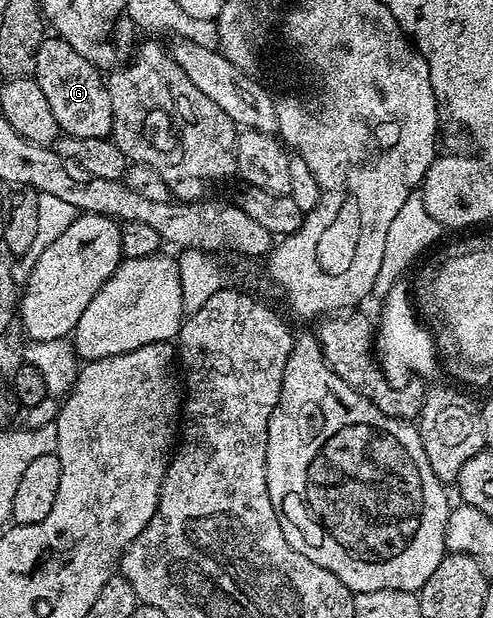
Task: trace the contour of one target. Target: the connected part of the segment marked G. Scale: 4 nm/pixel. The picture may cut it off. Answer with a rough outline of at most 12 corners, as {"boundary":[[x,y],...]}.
{"boundary":[[59,36],[35,80],[70,138],[112,132],[103,73]]}

